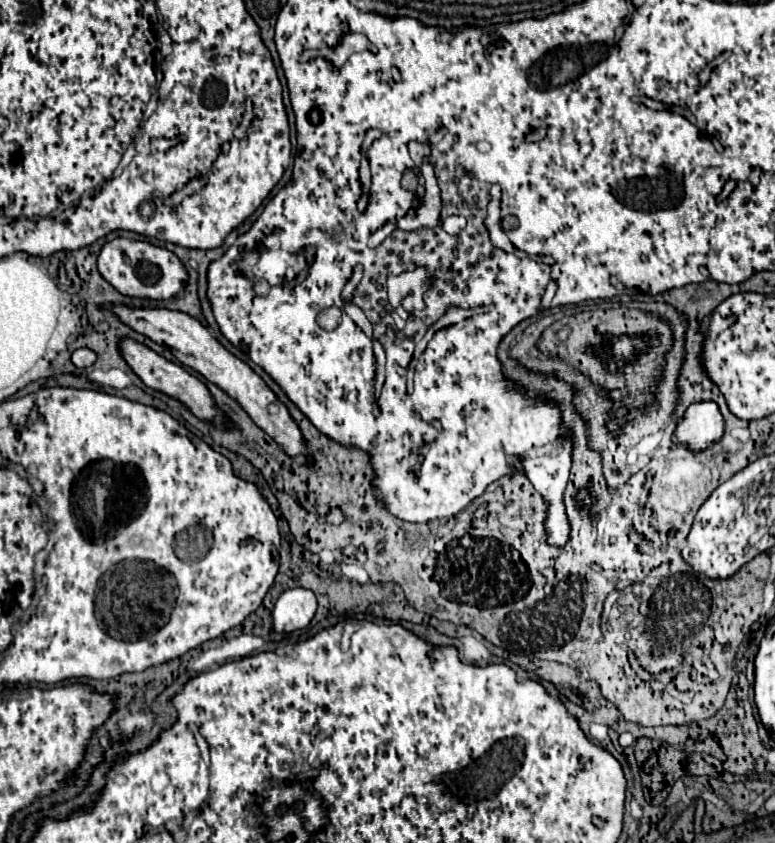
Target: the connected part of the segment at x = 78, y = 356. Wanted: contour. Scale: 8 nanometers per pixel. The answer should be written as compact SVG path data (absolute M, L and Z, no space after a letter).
M76 349L72 353L72 363L76 367L90 367L96 361L96 353L90 349Z

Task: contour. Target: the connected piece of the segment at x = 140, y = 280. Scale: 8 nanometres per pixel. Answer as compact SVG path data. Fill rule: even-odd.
M116 237L102 245L98 255L100 275L122 295L144 297L144 299L170 299L182 291L182 281L188 279L188 273L180 259L162 247L156 247L148 241Z

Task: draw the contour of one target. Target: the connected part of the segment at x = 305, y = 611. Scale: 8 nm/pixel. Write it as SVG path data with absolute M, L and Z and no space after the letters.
M288 589L284 591L272 611L274 631L290 633L304 629L316 613L316 597L310 589Z

